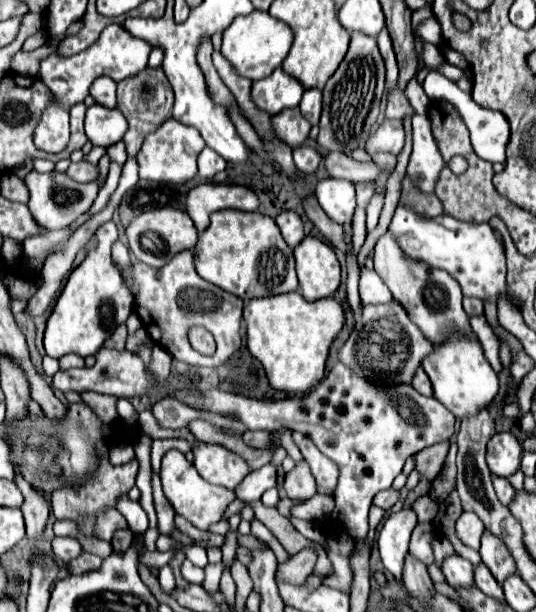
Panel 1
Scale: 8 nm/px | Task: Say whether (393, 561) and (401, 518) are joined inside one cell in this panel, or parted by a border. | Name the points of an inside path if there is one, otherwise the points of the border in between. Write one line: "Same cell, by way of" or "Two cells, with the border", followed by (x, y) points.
Same cell, by way of (388, 541)

